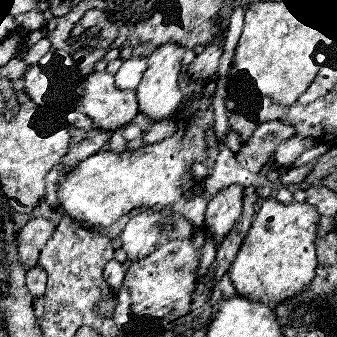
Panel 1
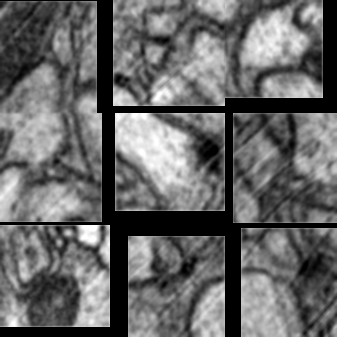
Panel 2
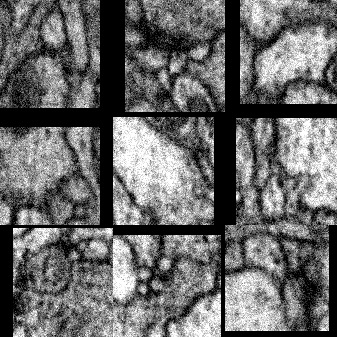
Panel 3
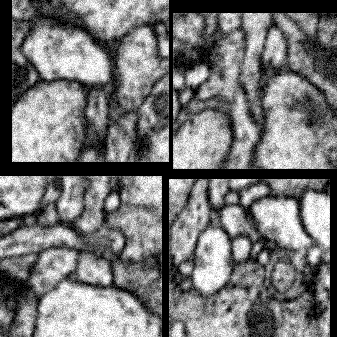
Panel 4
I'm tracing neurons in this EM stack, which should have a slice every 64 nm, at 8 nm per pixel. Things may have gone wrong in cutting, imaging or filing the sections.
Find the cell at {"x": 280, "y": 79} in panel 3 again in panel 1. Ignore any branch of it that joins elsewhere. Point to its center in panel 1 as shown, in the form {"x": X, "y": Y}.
{"x": 241, "y": 329}

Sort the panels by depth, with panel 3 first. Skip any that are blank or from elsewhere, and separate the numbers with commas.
3, 4, 2, 1

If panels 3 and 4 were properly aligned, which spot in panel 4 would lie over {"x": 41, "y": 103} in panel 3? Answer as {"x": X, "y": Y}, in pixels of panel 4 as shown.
{"x": 291, "y": 120}

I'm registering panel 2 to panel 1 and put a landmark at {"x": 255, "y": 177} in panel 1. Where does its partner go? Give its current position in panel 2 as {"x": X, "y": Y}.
{"x": 261, "y": 194}

